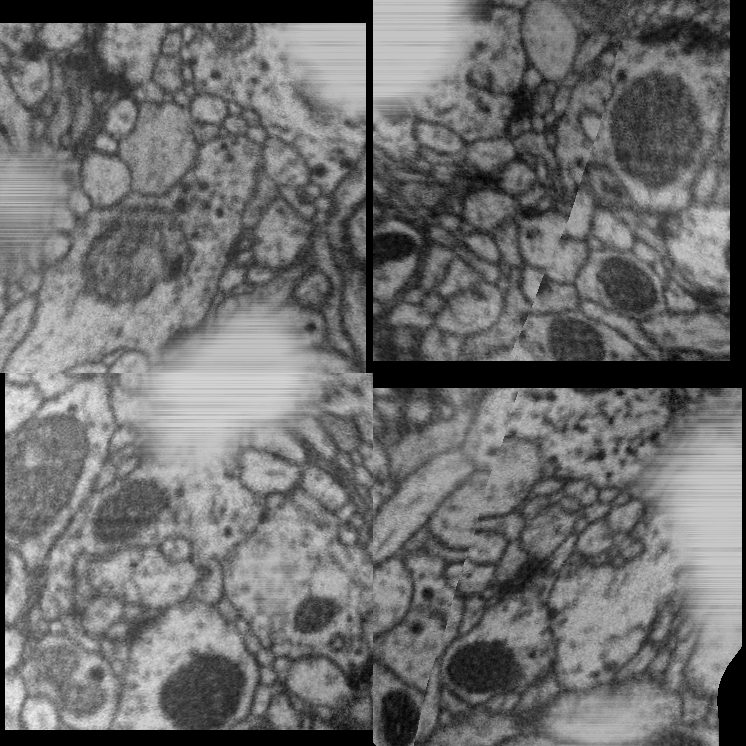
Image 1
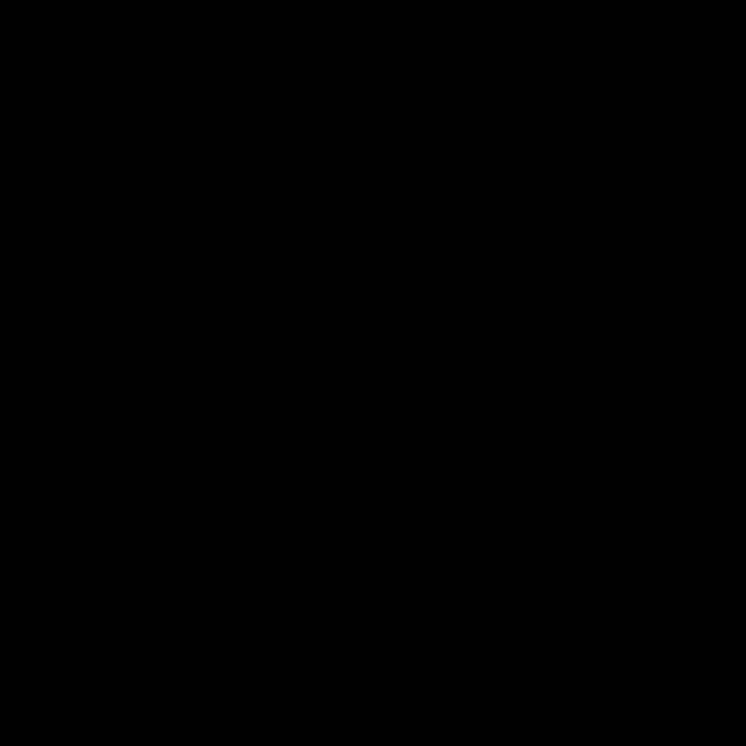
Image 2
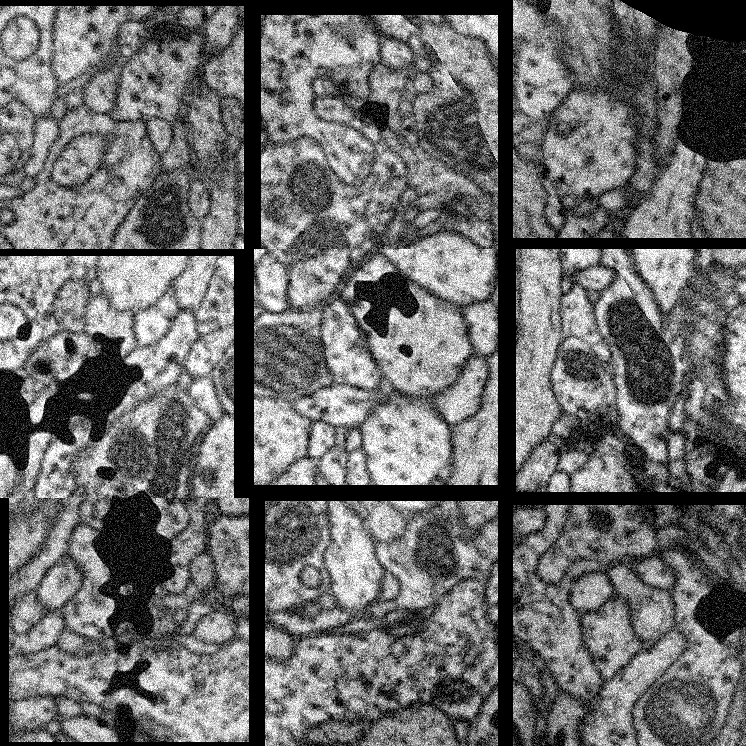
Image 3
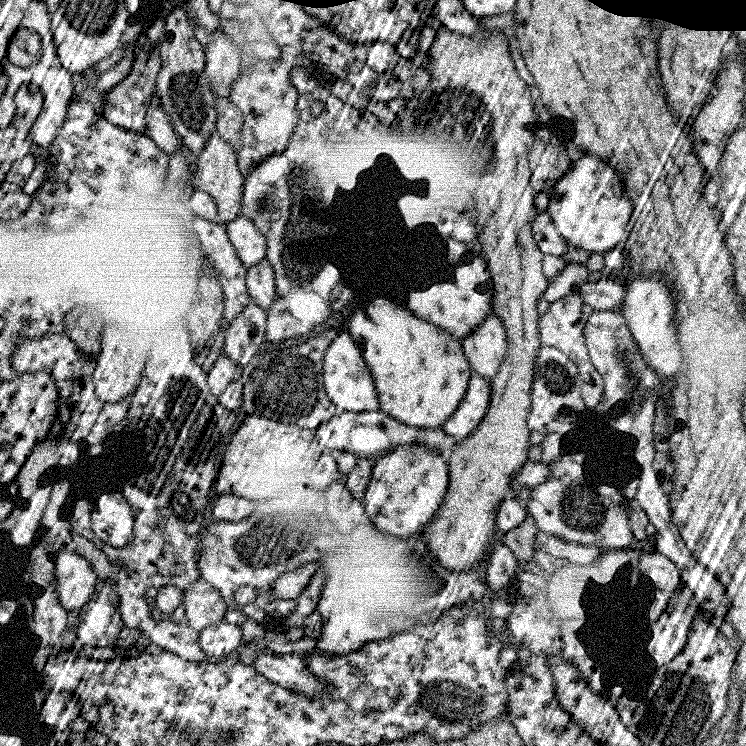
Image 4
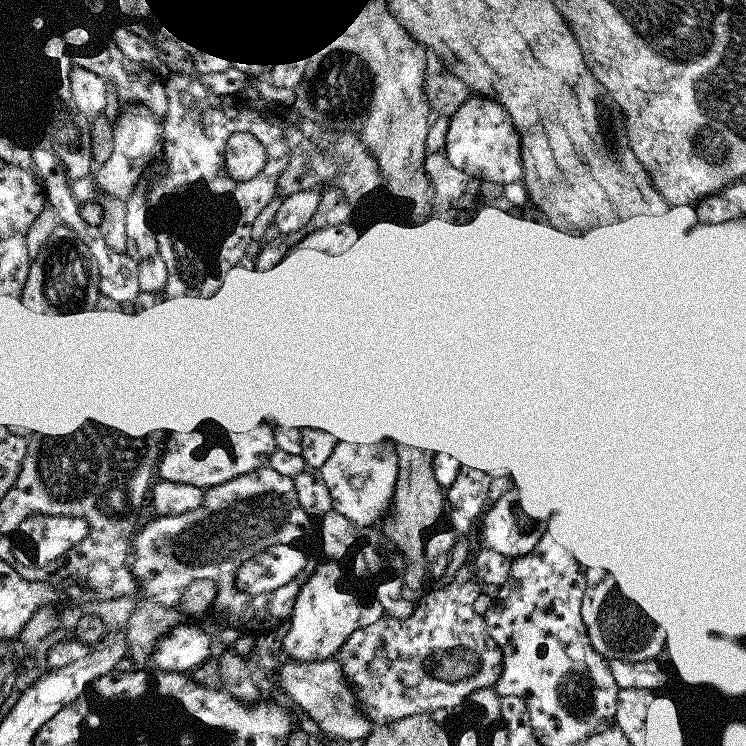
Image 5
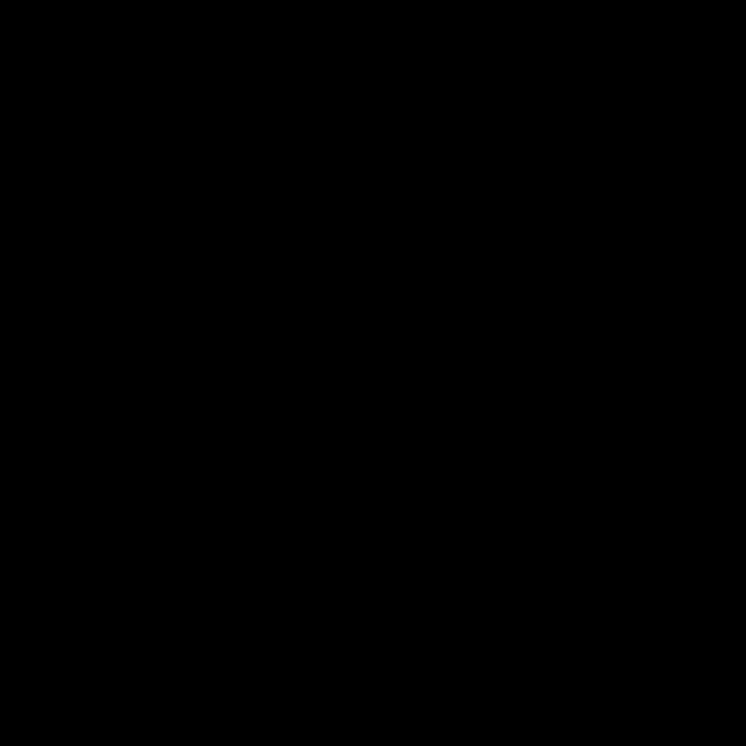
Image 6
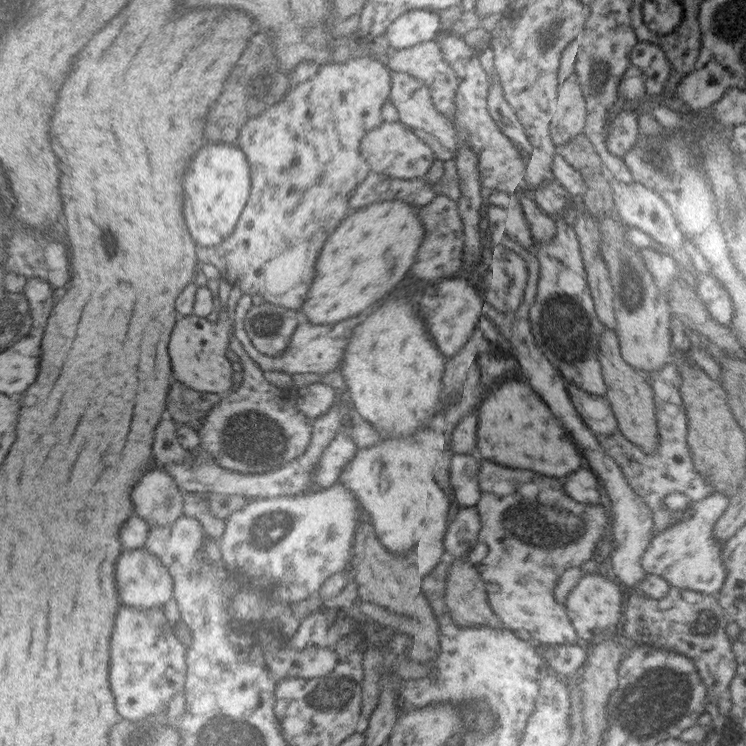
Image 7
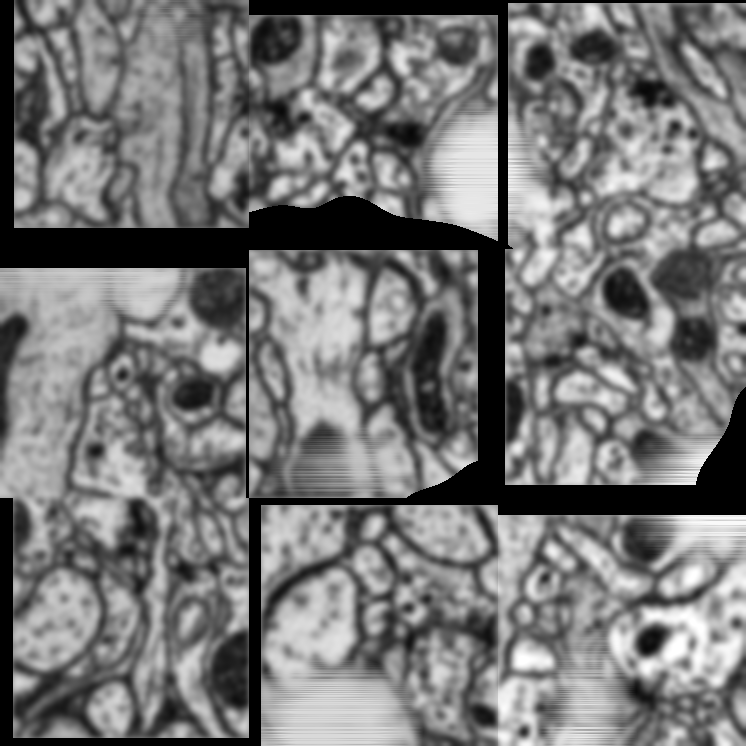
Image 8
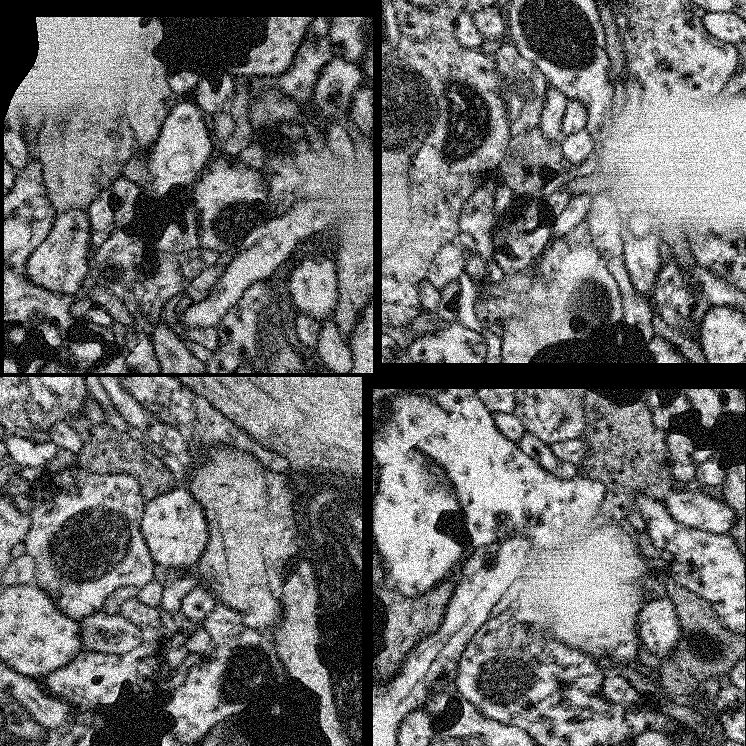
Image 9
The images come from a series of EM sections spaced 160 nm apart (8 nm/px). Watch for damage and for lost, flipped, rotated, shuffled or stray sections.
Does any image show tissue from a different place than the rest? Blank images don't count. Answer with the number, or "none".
1

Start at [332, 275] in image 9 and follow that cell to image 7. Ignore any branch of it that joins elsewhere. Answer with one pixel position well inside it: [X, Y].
[547, 733]

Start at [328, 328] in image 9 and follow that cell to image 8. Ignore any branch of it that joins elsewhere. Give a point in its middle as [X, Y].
[369, 376]

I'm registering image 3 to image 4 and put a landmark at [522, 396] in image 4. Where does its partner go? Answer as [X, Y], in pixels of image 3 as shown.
[535, 380]

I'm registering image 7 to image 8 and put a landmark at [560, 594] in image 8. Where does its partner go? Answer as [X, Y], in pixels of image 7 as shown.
[167, 497]

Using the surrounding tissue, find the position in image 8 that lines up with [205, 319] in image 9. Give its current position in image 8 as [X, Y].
[542, 76]

